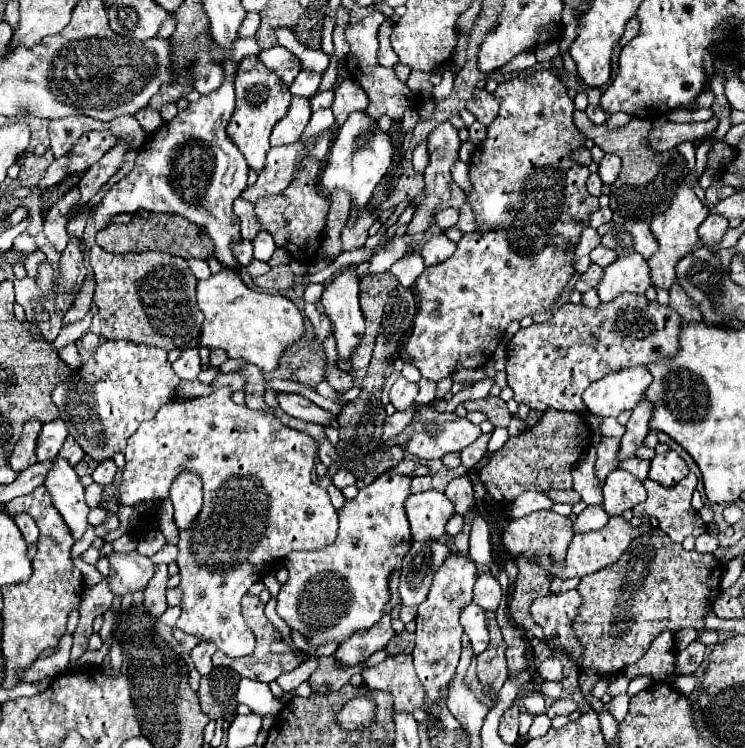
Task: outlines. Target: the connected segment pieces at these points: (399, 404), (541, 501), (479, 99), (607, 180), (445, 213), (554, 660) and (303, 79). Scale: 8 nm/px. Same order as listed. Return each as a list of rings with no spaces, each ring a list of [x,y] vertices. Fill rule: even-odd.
[[[399,376],[395,380],[395,384],[389,390],[389,400],[397,410],[405,410],[413,406],[413,400],[417,396],[417,384],[405,380],[403,376]]]
[[[525,490],[523,494],[519,494],[519,498],[515,498],[509,504],[509,508],[513,508],[515,518],[537,512],[537,510],[551,510],[551,506],[553,506],[553,502],[545,494],[535,492],[535,490]]]
[[[473,90],[473,96],[469,98],[469,102],[465,104],[465,108],[481,122],[481,124],[485,124],[485,126],[489,126],[493,120],[495,120],[495,116],[497,116],[497,112],[499,112],[499,104],[497,104],[497,100],[491,96],[491,94],[487,94],[485,90]]]
[[[605,154],[603,160],[599,162],[599,176],[603,180],[603,184],[611,184],[617,174],[619,174],[619,168],[621,168],[621,162],[619,162],[619,156],[613,156],[613,154]]]
[[[445,208],[445,210],[441,210],[441,212],[435,214],[435,226],[439,226],[441,230],[451,228],[457,222],[457,218],[459,218],[459,210]]]
[[[549,656],[547,660],[541,662],[539,666],[539,674],[543,680],[551,680],[551,682],[561,682],[563,676],[565,676],[565,666],[563,666],[563,660],[557,658],[557,656]]]
[[[301,70],[301,74],[298,74],[289,90],[292,95],[308,98],[316,92],[319,82],[321,82],[319,74],[311,74],[311,72]]]

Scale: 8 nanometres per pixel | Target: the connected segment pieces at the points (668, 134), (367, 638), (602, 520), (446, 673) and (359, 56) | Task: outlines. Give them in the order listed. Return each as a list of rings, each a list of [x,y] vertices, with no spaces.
[[[713,116],[707,122],[687,122],[687,124],[679,124],[679,122],[667,122],[663,128],[653,128],[649,134],[649,146],[653,150],[671,150],[675,148],[679,142],[693,142],[695,138],[703,138],[707,134],[713,134],[717,130],[719,118]]]
[[[383,614],[383,618],[381,618],[381,622],[377,622],[377,626],[371,626],[369,630],[361,630],[361,632],[353,634],[353,638],[345,640],[333,654],[333,658],[339,662],[339,666],[355,666],[355,664],[367,660],[371,654],[383,650],[395,634],[389,620],[391,620],[391,614]]]
[[[587,506],[579,516],[575,516],[573,520],[573,532],[575,534],[583,534],[583,532],[591,532],[591,530],[599,530],[607,524],[609,516],[603,510],[603,506]]]
[[[449,556],[445,564],[437,570],[433,586],[429,590],[427,600],[419,606],[417,612],[417,630],[415,630],[415,648],[413,648],[413,662],[417,676],[421,684],[425,686],[425,712],[429,716],[427,720],[427,730],[441,730],[443,722],[437,718],[437,714],[431,710],[439,704],[441,700],[441,690],[447,688],[451,682],[459,654],[461,654],[461,610],[473,602],[473,584],[477,580],[477,568],[471,560],[465,556]]]
[[[373,10],[369,16],[365,16],[363,20],[359,20],[357,24],[349,24],[345,28],[345,40],[351,46],[351,50],[349,50],[347,58],[345,58],[345,66],[347,66],[347,70],[351,74],[351,78],[355,82],[359,82],[363,86],[363,90],[367,92],[367,96],[369,96],[367,114],[371,118],[375,118],[375,120],[379,116],[383,116],[383,114],[387,114],[393,120],[399,120],[399,118],[403,118],[403,112],[407,108],[413,108],[417,104],[417,96],[405,84],[401,84],[397,80],[393,68],[383,68],[377,62],[377,48],[379,48],[377,30],[379,30],[379,26],[381,26],[383,20],[385,20],[385,16],[379,10]]]

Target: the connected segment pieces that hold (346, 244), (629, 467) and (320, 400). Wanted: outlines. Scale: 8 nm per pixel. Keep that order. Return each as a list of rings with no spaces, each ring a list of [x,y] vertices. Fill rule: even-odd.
[[[365,208],[357,218],[351,216],[349,218],[349,224],[345,226],[345,230],[341,232],[341,244],[343,244],[343,252],[351,252],[351,250],[357,250],[357,248],[363,248],[365,246],[365,240],[367,240],[367,230],[369,226],[375,222],[375,216],[369,208]]]
[[[629,458],[629,460],[625,460],[625,462],[621,462],[619,464],[619,468],[623,468],[623,470],[627,470],[627,472],[631,472],[637,480],[645,480],[647,478],[647,472],[649,472],[649,460],[641,460],[641,458]]]
[[[274,379],[267,381],[266,387],[267,389],[275,391],[301,394],[305,396],[305,398],[309,398],[311,402],[315,402],[317,406],[321,406],[321,408],[325,408],[325,410],[331,410],[333,414],[339,414],[339,412],[341,412],[341,406],[337,406],[337,404],[335,404],[335,402],[331,402],[331,400],[325,400],[325,398],[323,398],[323,396],[319,396],[315,390],[311,390],[308,386],[297,382]]]

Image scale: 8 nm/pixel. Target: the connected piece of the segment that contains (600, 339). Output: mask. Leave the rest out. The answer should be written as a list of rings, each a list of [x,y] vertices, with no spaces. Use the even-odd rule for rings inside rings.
[[[619,294],[613,302],[601,302],[597,308],[587,308],[583,304],[563,304],[559,306],[547,322],[531,324],[529,328],[519,328],[507,346],[507,382],[515,392],[519,404],[527,404],[533,410],[563,410],[563,412],[585,412],[581,400],[583,390],[607,376],[609,372],[629,368],[629,366],[647,366],[665,356],[673,356],[679,346],[679,328],[681,318],[669,306],[649,302],[643,294]]]

